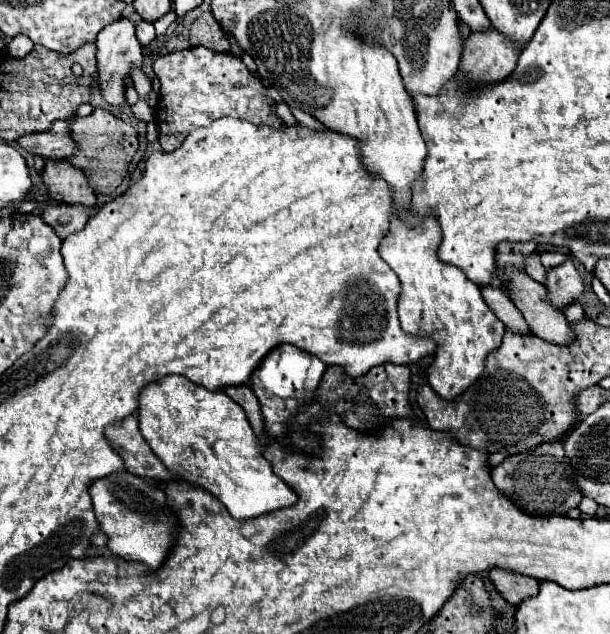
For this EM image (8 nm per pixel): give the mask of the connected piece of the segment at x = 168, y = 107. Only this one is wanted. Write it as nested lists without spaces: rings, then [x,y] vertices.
[[[195,46],[159,56],[153,62],[153,72],[161,82],[155,120],[163,152],[177,150],[195,128],[209,126],[213,120],[225,116],[241,118],[251,124],[283,126],[283,120],[277,116],[277,102],[235,54],[215,54],[203,46]]]

